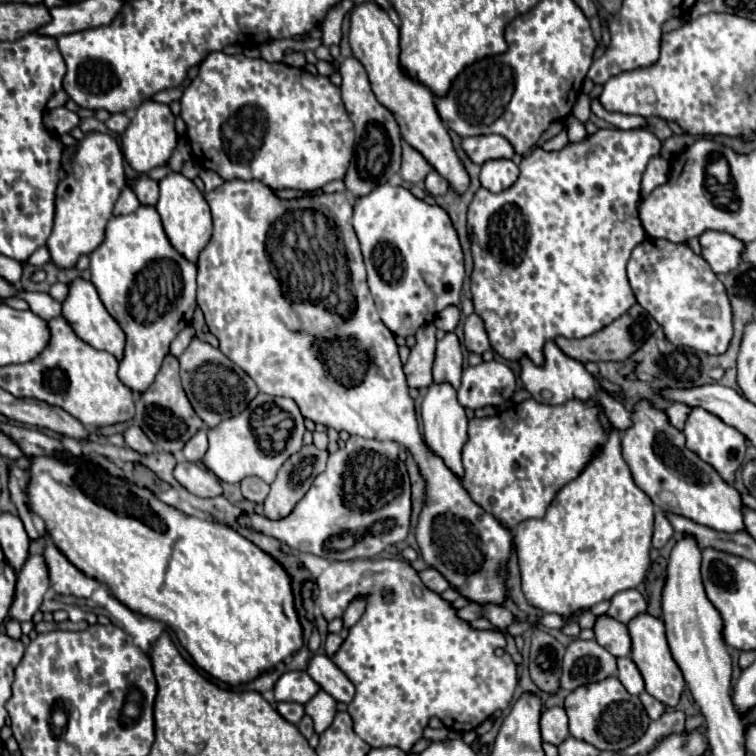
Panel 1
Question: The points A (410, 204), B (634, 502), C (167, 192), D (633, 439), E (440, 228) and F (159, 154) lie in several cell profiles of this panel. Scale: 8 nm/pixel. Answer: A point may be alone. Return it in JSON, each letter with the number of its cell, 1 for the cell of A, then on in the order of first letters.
{"A":1,"B":2,"C":3,"D":4,"E":1,"F":5}

